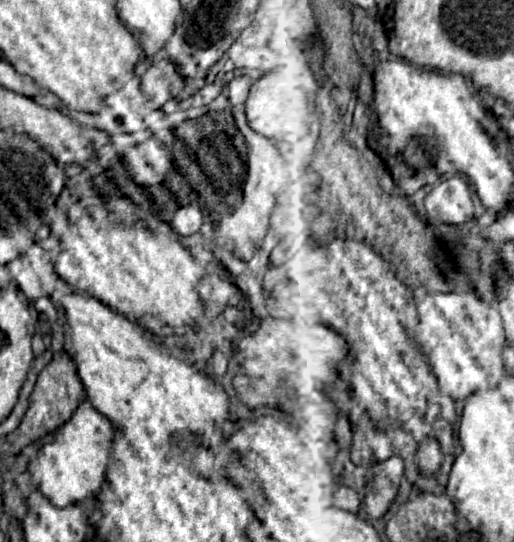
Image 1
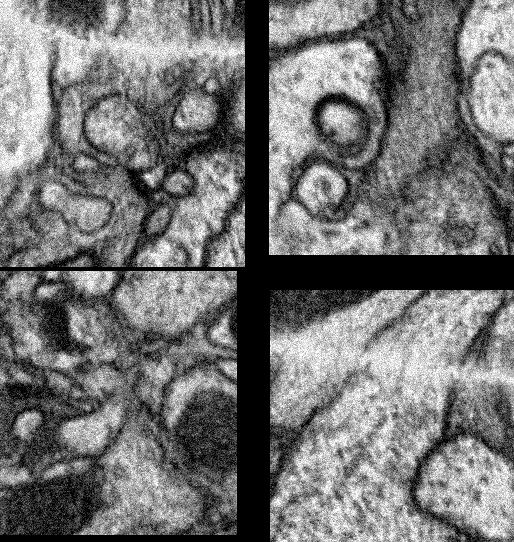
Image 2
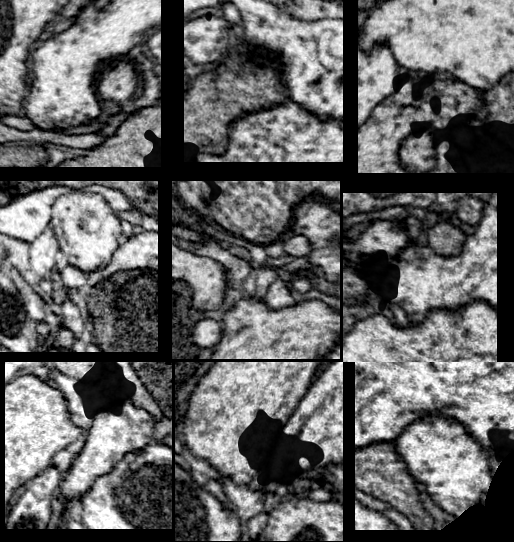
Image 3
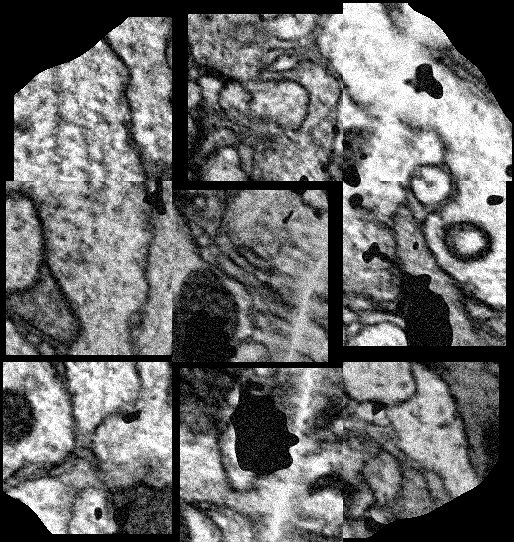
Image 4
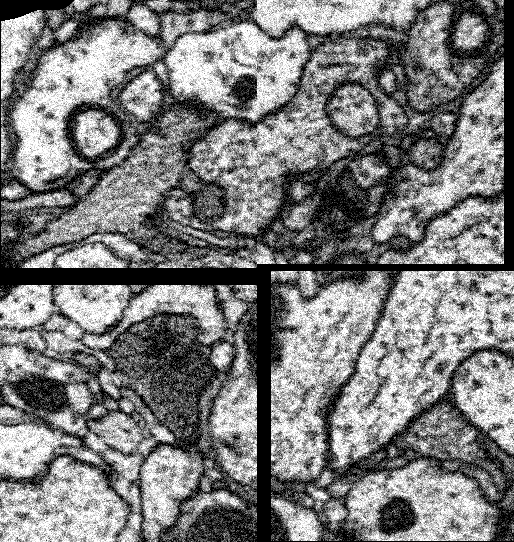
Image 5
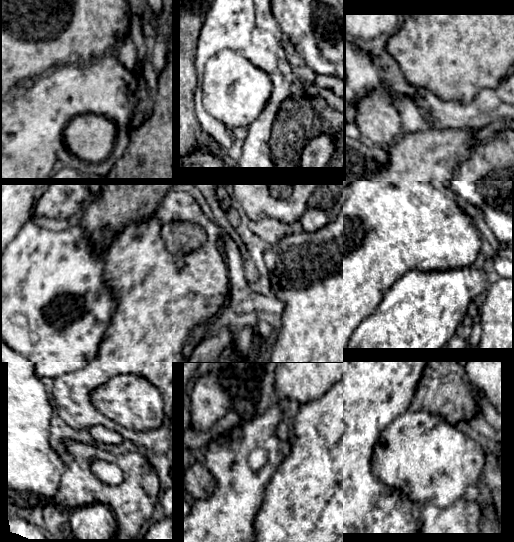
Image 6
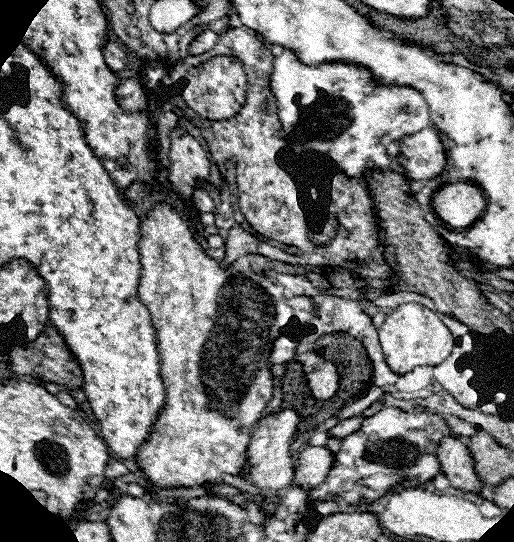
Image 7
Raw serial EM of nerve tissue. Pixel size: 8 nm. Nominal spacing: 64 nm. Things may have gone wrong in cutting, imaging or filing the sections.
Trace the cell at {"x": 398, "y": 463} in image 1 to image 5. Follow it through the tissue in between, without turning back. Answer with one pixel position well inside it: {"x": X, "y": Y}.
{"x": 387, "y": 78}

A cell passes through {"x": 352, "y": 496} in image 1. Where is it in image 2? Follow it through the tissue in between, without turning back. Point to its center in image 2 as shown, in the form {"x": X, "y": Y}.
{"x": 157, "y": 222}

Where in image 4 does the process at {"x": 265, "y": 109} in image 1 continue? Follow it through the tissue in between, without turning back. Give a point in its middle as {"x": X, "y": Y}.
{"x": 374, "y": 368}

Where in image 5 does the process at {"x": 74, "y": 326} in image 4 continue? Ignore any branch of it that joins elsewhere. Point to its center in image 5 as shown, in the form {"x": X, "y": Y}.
{"x": 442, "y": 433}

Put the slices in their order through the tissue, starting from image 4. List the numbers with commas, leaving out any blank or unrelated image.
4, 2, 7, 6, 5, 3, 1

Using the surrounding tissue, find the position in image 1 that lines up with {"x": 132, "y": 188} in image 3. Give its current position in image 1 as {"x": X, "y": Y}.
{"x": 317, "y": 168}

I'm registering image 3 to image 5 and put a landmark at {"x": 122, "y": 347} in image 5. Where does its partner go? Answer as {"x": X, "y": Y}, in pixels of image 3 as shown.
{"x": 99, "y": 295}

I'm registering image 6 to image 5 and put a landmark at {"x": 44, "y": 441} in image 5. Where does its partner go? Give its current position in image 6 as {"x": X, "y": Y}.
{"x": 361, "y": 35}

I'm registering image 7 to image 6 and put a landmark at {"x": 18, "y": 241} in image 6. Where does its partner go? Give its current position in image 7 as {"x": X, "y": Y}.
{"x": 417, "y": 105}

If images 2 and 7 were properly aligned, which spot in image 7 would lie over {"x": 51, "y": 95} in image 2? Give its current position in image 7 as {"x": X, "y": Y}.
{"x": 281, "y": 45}

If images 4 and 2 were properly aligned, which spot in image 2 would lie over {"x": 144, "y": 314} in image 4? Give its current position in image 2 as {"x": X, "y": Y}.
{"x": 379, "y": 332}

